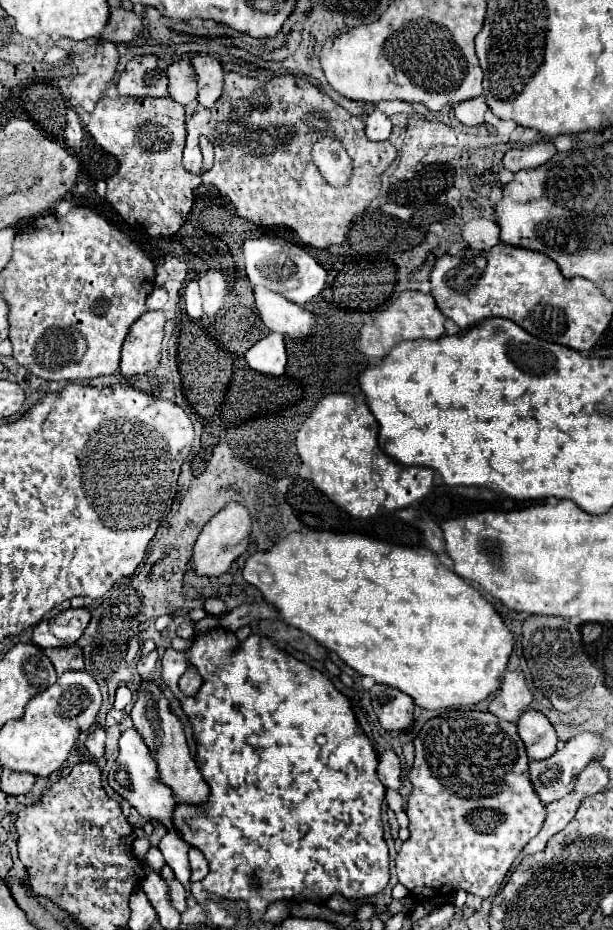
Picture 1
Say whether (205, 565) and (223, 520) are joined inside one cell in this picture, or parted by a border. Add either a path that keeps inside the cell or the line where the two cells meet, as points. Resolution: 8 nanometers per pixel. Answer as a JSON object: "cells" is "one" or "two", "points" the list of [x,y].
{"cells":"one","points":[[215,543]]}

